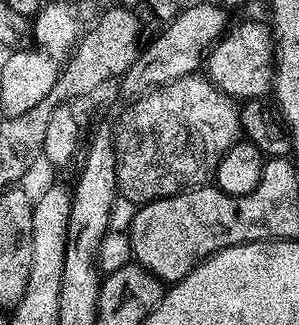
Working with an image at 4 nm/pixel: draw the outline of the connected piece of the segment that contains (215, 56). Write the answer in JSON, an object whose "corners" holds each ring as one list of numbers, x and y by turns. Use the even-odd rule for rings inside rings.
{"corners":[[267,22,264,23,242,23,236,28,233,26,221,36,207,56,207,78,215,83,218,90,225,91,237,101,264,99,267,91,269,94,273,90,276,44,273,28]]}

